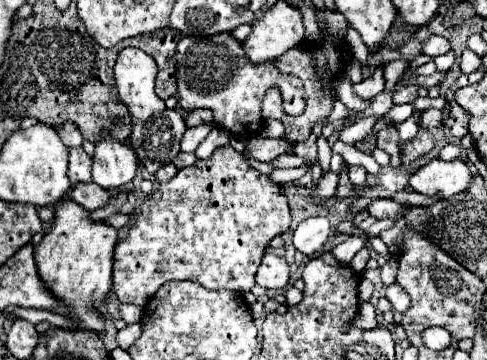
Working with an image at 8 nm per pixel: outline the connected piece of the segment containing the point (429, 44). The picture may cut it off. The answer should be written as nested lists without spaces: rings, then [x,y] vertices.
[[[430,36],[426,42],[424,42],[424,46],[422,46],[422,52],[424,54],[428,54],[428,56],[440,56],[440,54],[446,54],[446,52],[450,52],[452,50],[452,44],[450,44],[450,40],[448,38],[444,38],[444,36]]]

